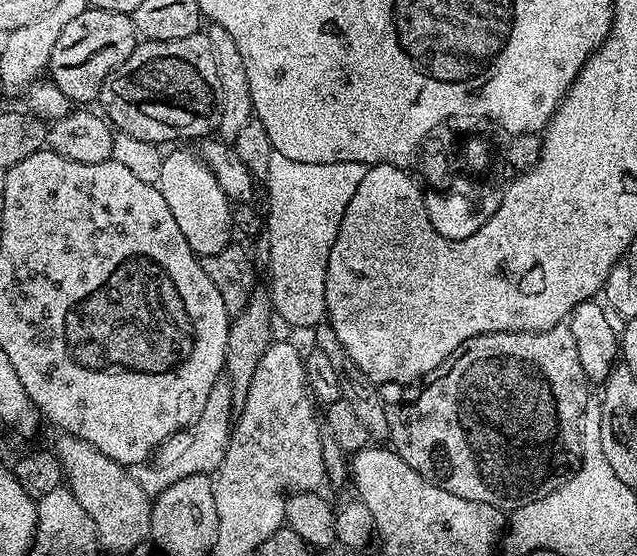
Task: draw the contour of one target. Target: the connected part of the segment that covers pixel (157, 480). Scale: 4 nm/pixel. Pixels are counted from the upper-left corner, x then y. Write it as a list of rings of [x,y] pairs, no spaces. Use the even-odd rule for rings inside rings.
[[[222,378],[215,382],[215,386],[211,386],[211,394],[207,394],[207,402],[203,405],[199,418],[194,420],[191,425],[191,442],[188,443],[188,447],[180,459],[170,467],[164,467],[158,472],[152,472],[147,468],[141,469],[137,464],[132,465],[131,471],[135,482],[139,482],[139,486],[143,486],[143,490],[149,497],[156,498],[163,490],[167,490],[167,486],[179,482],[179,478],[216,473],[218,466],[227,454],[229,437],[233,431],[234,423],[235,409],[231,386],[228,380]]]

